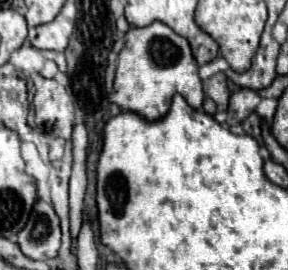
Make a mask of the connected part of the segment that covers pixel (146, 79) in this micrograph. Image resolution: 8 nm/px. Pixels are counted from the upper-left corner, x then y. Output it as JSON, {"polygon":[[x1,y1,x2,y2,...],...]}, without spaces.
{"polygon":[[156,21,142,29,130,29,122,39,124,43,116,57,114,91,110,95,110,101,118,105,120,111,136,113,146,121,158,121,168,113,176,93,182,93,190,107,202,109,204,93,198,77,198,65,192,57,188,41,182,35]]}

